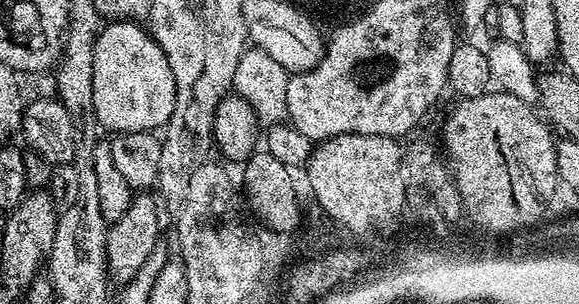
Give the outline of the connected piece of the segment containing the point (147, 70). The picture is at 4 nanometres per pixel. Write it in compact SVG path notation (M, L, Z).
M110 21L99 30L92 57L92 105L97 126L107 127L110 133L165 128L176 105L176 81L164 49L145 26L134 21Z

